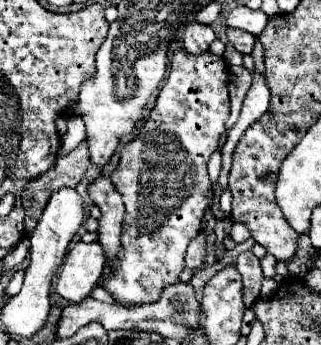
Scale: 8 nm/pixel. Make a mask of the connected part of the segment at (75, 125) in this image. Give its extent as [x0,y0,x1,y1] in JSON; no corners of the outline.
[61,115,83,155]

